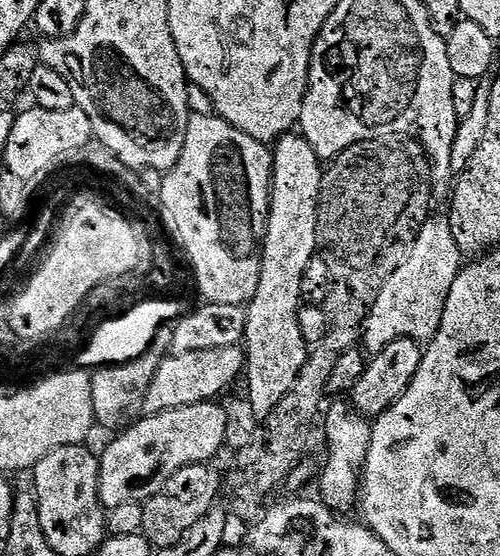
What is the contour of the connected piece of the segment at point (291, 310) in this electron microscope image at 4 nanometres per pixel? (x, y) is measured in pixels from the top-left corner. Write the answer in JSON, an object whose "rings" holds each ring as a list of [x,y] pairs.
{"rings":[[[266,227],[260,241],[261,269],[259,286],[246,312],[246,330],[243,339],[245,353],[244,379],[249,379],[249,408],[263,418],[279,406],[279,398],[291,390],[299,370],[309,357],[310,345],[304,340],[299,326],[299,312],[303,305],[300,282],[307,264],[318,255],[317,229]]]}

